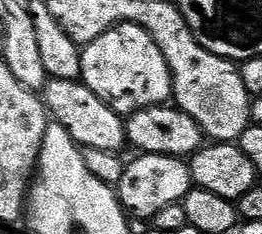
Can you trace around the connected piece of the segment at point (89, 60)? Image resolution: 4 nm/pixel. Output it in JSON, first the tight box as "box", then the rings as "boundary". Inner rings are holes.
{"box":[80,23,174,117],"boundary":[[[120,23],[95,37],[95,41],[81,48],[81,60],[80,82],[119,116],[128,117],[148,107],[159,107],[174,98],[171,69],[159,45],[155,45],[152,37],[139,25]]]}

